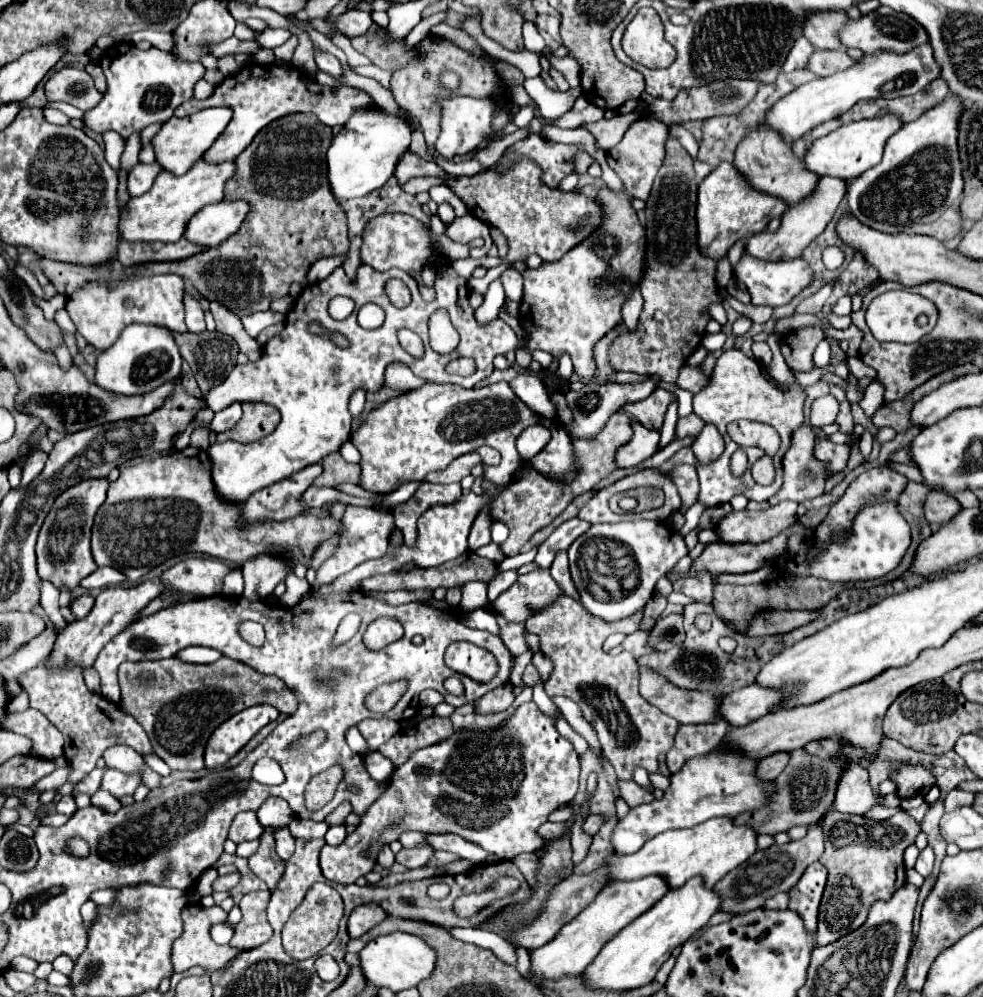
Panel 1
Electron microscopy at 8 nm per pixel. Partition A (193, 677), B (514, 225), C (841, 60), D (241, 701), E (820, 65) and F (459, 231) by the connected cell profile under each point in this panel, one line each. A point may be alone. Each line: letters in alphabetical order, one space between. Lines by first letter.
A D
B
C E
F

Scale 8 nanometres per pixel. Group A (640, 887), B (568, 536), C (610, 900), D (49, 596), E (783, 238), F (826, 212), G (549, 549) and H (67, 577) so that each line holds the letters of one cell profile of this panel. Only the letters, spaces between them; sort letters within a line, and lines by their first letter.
A C
B G
D
E F
H

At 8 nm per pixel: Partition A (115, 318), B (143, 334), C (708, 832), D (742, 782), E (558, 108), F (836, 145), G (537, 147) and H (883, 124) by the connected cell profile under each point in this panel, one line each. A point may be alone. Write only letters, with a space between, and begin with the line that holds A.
A
B
C
D
E
F H
G

